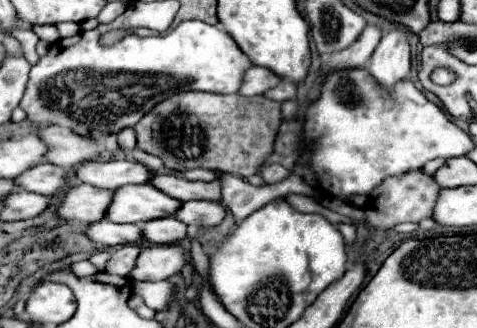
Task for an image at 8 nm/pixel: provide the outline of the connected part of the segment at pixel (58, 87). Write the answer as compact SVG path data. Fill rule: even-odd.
M121 17L113 23L99 25L93 31L81 31L75 37L59 39L51 45L49 53L37 61L31 69L31 77L23 95L23 111L33 123L69 127L73 133L91 135L113 135L121 129L135 127L143 113L149 113L153 105L159 105L165 97L181 91L207 91L207 93L237 93L243 73L249 69L249 59L235 45L235 41L219 27L203 21L183 21L177 29L167 31L165 37L137 37L127 35L113 47L99 45L99 37L111 29L121 29Z

